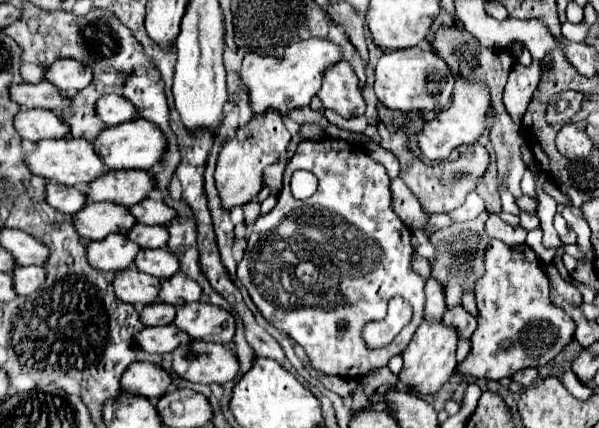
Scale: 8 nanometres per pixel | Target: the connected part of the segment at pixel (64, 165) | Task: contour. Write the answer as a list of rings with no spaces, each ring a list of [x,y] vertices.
[[[73,137],[55,139],[55,141],[43,139],[37,143],[37,149],[33,153],[27,153],[25,159],[27,159],[31,173],[41,175],[45,179],[55,179],[69,187],[83,187],[83,185],[91,183],[91,179],[99,179],[99,175],[107,173],[103,159],[99,159],[99,155],[95,155],[95,147],[87,139],[73,139]]]

